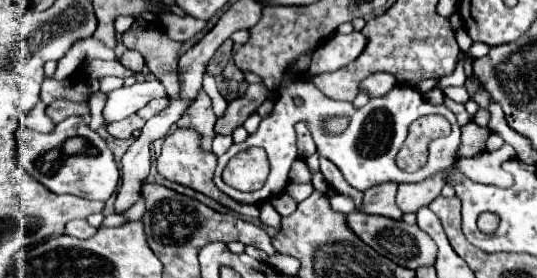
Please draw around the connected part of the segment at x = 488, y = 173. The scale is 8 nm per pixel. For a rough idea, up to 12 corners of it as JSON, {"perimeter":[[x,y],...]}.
{"perimeter":[[504,143],[498,151],[484,151],[460,159],[458,169],[476,183],[510,187],[512,175],[500,165],[514,157]]}

